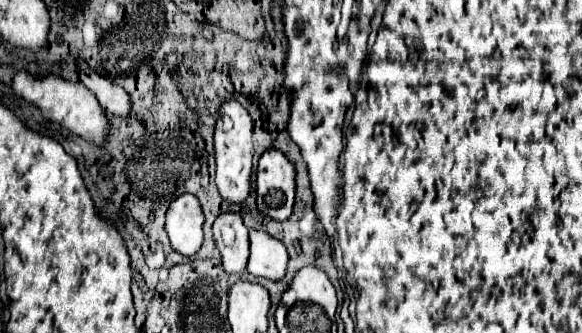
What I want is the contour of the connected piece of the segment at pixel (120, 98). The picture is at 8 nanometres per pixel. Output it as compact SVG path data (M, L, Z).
M77 59L77 71L79 71L81 83L95 93L97 101L101 103L101 107L105 111L109 111L113 115L127 115L129 113L131 101L129 101L129 95L125 93L125 89L121 85L115 85L109 79L101 77L83 59Z

